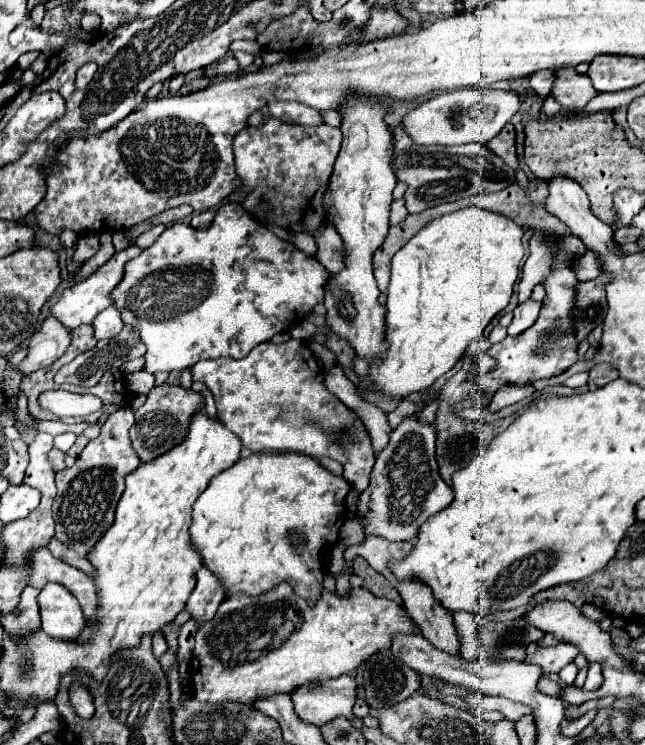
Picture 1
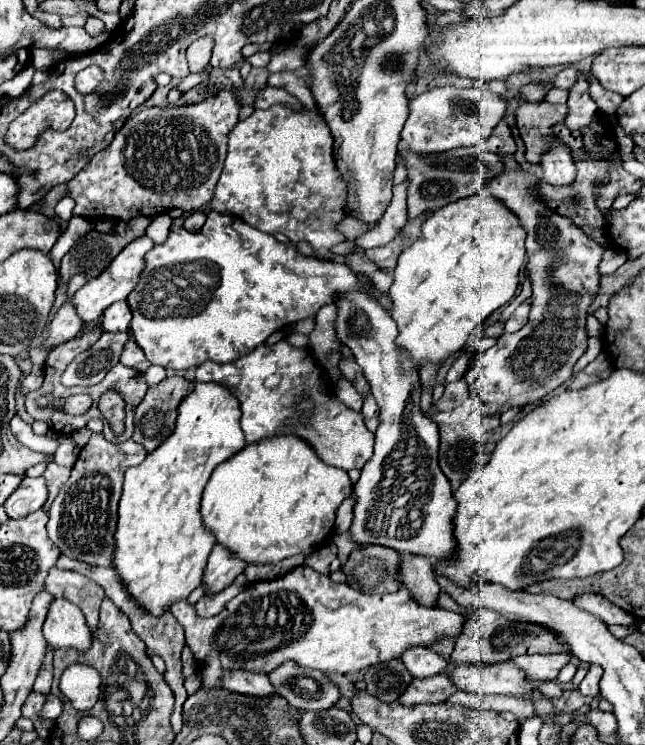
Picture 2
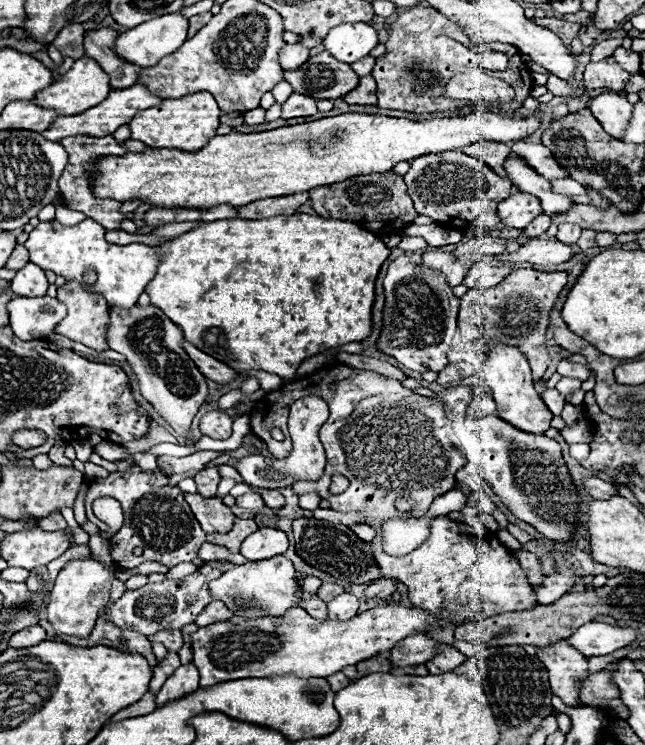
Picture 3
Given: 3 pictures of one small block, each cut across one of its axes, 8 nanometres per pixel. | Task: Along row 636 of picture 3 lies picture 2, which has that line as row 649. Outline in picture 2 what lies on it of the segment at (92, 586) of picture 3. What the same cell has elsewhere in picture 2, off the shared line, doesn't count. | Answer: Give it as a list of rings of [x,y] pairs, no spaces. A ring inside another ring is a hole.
[[[54,598],[46,622],[44,622],[44,638],[48,646],[56,648],[76,648],[88,650],[92,640],[92,630],[88,628],[82,610],[66,598]]]

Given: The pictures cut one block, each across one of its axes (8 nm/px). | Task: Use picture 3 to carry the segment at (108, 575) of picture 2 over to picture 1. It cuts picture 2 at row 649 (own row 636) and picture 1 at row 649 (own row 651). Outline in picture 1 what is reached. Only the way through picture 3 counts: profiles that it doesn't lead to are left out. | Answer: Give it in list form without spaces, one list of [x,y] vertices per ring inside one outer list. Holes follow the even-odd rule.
[[[168,622],[168,624],[160,630],[160,634],[166,638],[168,648],[176,654],[176,652],[178,652],[178,634],[180,634],[180,626],[174,624],[174,622]]]

